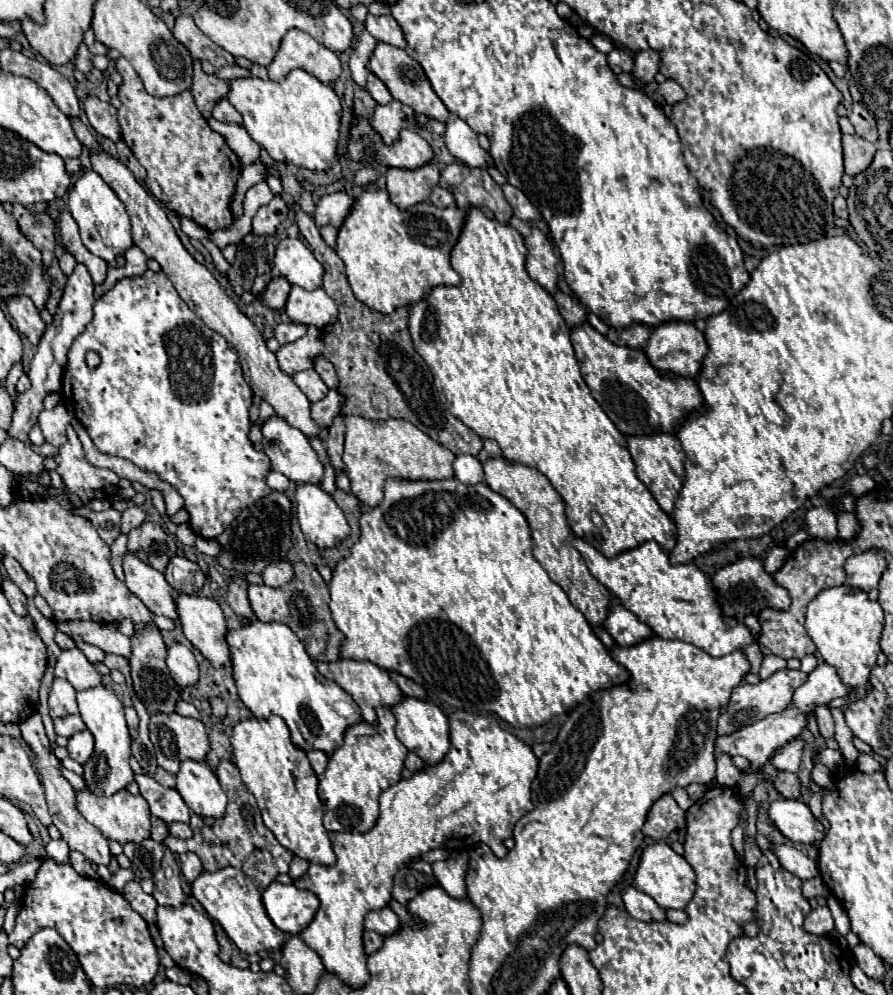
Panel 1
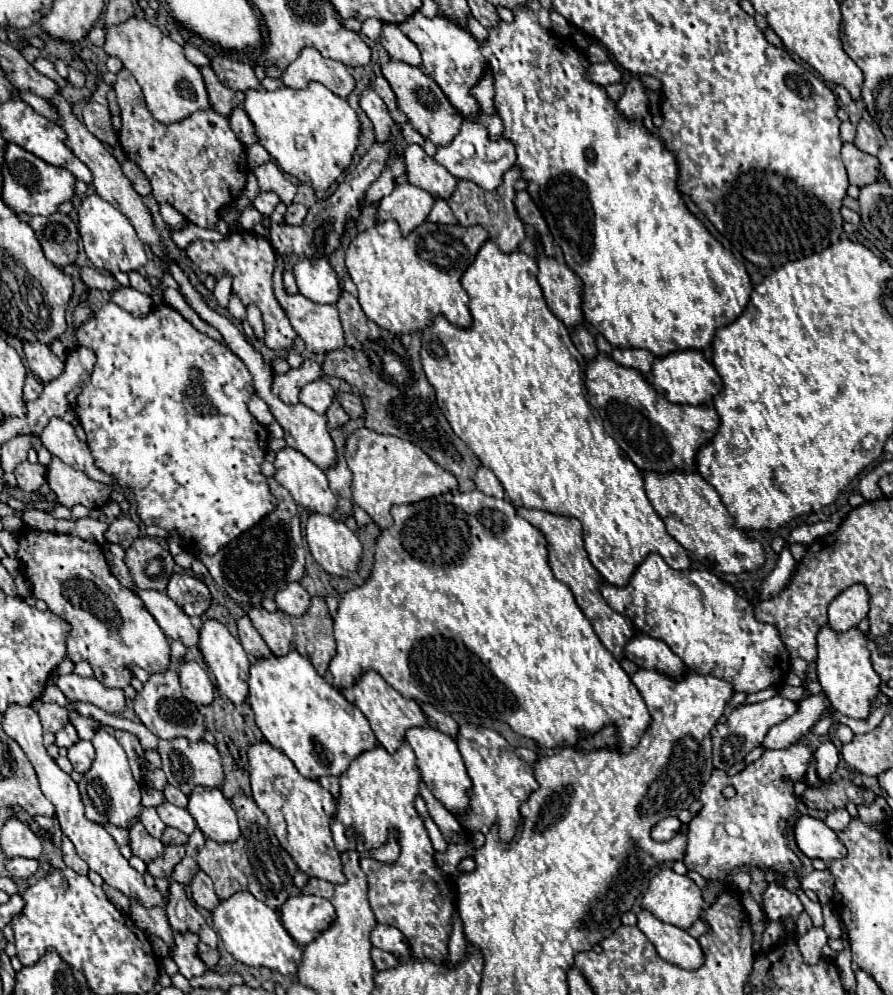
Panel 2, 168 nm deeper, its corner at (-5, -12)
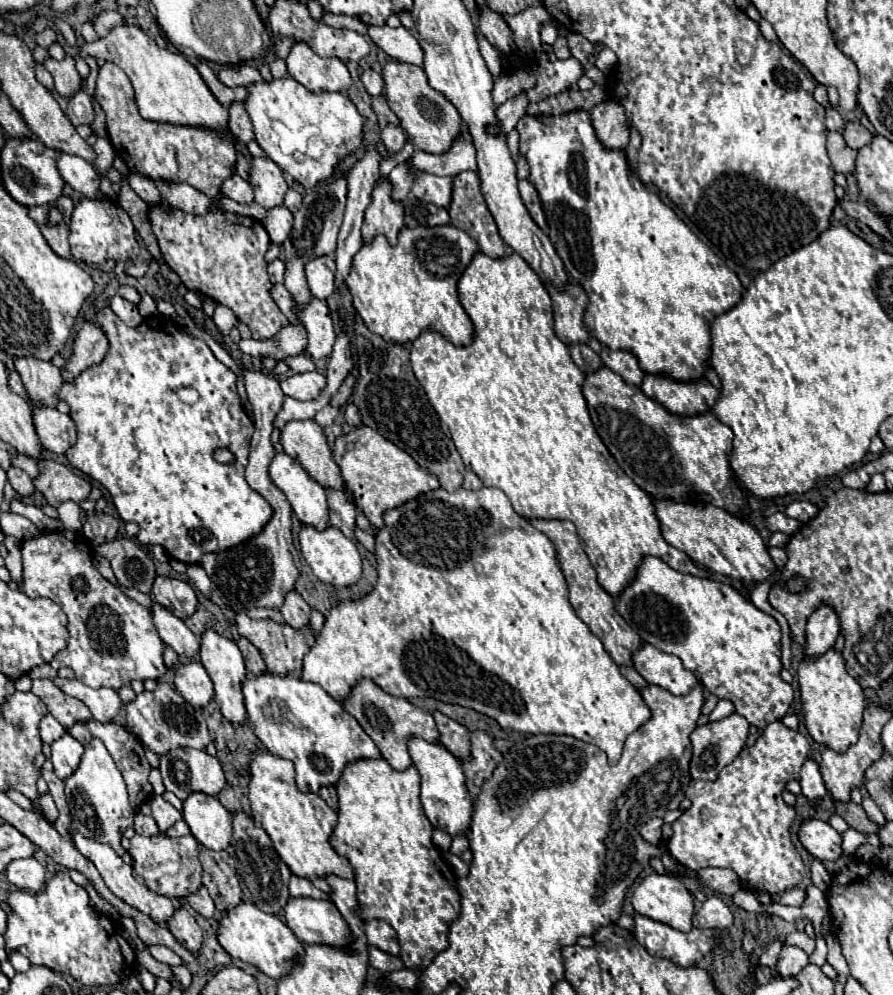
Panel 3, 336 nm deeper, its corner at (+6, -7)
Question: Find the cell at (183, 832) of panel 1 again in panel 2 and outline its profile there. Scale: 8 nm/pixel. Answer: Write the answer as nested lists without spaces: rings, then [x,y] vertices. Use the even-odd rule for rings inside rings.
[[[165,828],[163,836],[161,836],[161,842],[163,844],[187,844],[187,834],[183,834],[181,830],[175,830],[175,828]]]

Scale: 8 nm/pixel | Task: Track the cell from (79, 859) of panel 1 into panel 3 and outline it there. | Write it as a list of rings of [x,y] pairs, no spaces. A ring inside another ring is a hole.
[[[50,793],[40,795],[40,797],[38,797],[38,803],[42,805],[42,811],[44,811],[46,819],[48,819],[50,823],[54,823],[54,821],[56,821],[56,817],[58,817],[58,809],[56,809],[56,805],[54,805],[52,795],[50,795]]]

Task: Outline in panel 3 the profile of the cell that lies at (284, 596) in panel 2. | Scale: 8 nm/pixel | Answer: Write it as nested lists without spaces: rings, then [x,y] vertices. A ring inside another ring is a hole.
[[[290,591],[284,599],[284,605],[280,607],[280,613],[284,615],[286,623],[294,629],[304,629],[308,619],[310,619],[310,605],[296,593],[296,591]]]

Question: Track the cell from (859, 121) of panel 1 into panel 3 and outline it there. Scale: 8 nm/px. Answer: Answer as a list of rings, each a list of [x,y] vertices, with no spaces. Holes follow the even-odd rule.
[[[858,121],[846,123],[842,135],[844,135],[846,143],[848,143],[852,149],[856,149],[856,151],[862,149],[862,147],[866,147],[866,145],[872,141],[872,133],[870,133],[862,123],[858,123]]]

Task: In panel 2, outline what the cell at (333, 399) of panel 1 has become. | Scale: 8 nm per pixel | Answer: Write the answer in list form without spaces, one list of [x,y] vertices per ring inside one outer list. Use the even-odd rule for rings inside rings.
[[[333,400],[333,404],[329,406],[329,410],[327,410],[327,424],[329,424],[329,428],[341,428],[347,420],[349,420],[349,416],[345,414],[345,410],[337,404],[337,400]]]

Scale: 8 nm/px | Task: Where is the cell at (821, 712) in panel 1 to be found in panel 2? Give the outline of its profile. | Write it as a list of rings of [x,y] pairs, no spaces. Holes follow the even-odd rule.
[[[825,740],[817,752],[815,752],[815,758],[817,758],[817,774],[821,780],[829,778],[835,768],[837,768],[837,762],[839,762],[839,750],[837,746],[831,742],[831,740]]]

